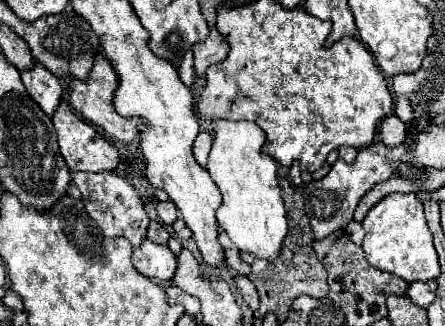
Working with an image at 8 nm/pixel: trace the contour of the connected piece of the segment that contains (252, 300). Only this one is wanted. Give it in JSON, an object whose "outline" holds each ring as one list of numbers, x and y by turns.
{"outline":[[237,276,237,278,235,278,235,284,237,284,243,300,247,302,247,306,249,306,251,310,257,310,257,308,259,308,259,294,257,294,253,282,251,282,247,276]]}

